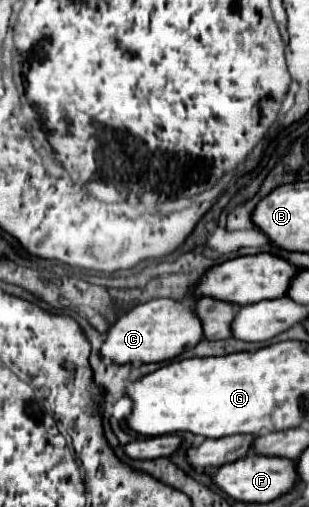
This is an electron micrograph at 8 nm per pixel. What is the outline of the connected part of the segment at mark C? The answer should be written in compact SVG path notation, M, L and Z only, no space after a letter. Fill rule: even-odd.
M155 298L145 304L135 306L131 312L121 316L117 324L109 330L101 356L111 362L165 362L173 360L185 350L195 348L203 340L203 326L195 318L195 310L183 302L171 298Z

